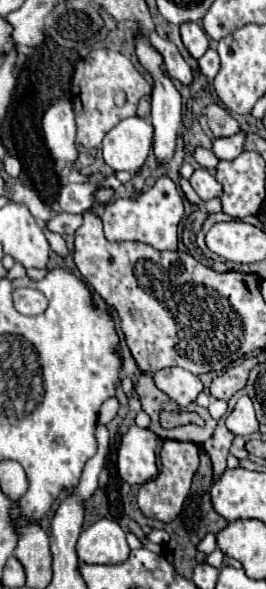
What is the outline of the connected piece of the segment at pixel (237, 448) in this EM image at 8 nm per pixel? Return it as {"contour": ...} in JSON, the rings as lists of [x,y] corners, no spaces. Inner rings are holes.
{"contour":[[[236,437],[234,439],[234,443],[232,443],[232,449],[230,449],[230,453],[232,455],[236,455],[238,459],[248,459],[248,451],[244,449],[244,445],[246,445],[246,441],[248,441],[250,437]]]}

